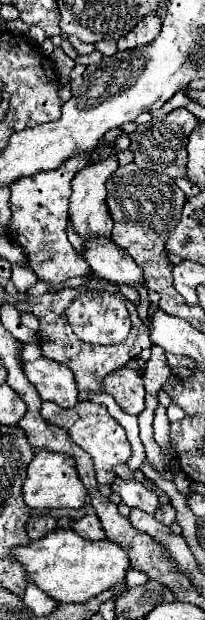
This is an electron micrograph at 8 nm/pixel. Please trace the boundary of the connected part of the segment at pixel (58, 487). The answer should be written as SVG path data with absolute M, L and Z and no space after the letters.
M37 450L27 468L27 480L23 484L23 500L25 504L29 504L29 508L37 510L81 508L87 500L87 488L83 488L83 482L79 480L75 460L71 460L71 456L67 454Z

